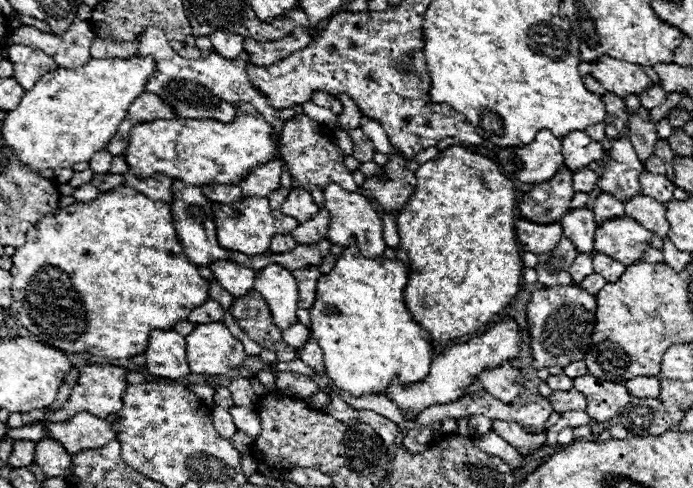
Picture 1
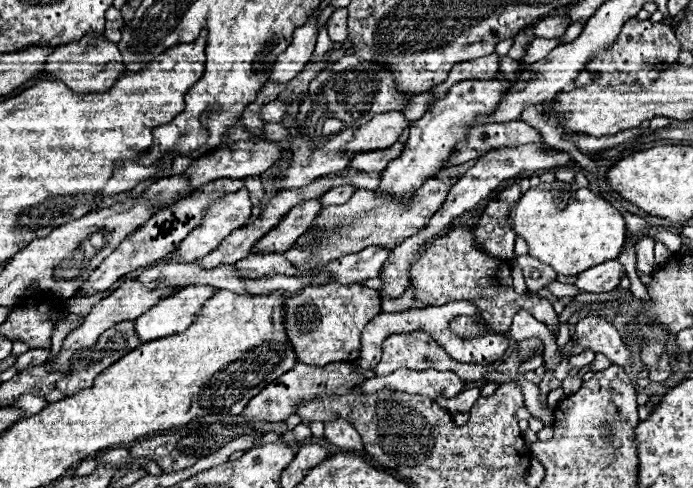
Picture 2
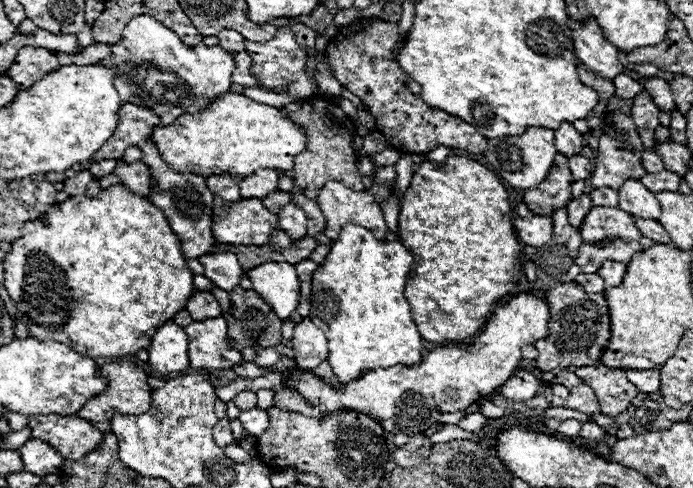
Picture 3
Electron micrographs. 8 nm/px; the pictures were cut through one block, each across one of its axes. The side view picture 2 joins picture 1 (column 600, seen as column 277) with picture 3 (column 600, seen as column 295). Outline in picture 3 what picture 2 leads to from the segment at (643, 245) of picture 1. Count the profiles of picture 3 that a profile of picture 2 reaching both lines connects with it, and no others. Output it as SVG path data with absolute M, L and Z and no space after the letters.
M592 208L586 216L580 236L584 242L598 244L604 240L624 240L634 242L642 238L642 232L636 228L634 218L620 208Z

